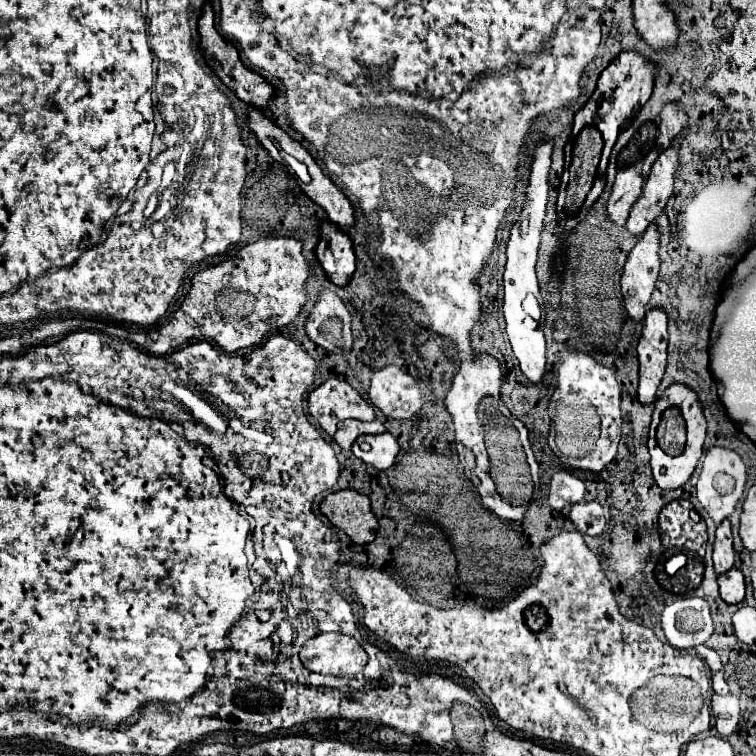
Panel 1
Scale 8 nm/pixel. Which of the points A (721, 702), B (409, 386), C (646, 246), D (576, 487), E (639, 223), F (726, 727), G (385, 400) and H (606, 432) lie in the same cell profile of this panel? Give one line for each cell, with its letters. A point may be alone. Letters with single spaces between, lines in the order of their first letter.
A F
B G
C
D
E
H

